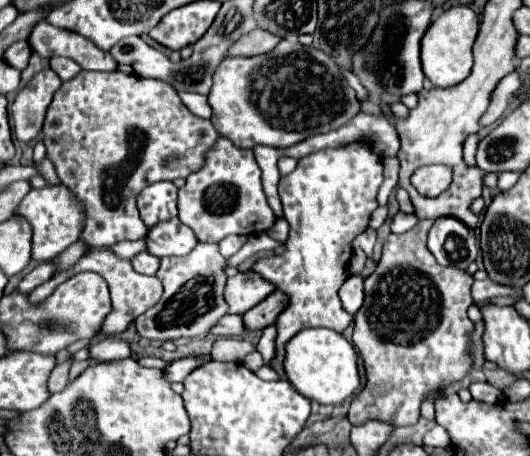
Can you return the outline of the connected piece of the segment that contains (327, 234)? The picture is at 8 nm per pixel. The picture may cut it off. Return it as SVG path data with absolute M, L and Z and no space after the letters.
M367 141L363 143L351 143L351 147L341 149L323 149L313 155L303 157L297 163L297 169L281 177L279 181L279 195L283 205L283 217L289 221L289 239L285 242L285 253L257 259L251 267L251 271L259 273L265 281L273 283L277 291L287 295L287 307L279 313L275 327L277 327L277 339L275 339L275 357L269 363L279 379L285 379L283 359L285 359L285 345L291 337L295 337L299 331L309 327L327 327L337 333L343 333L351 323L353 315L349 315L339 299L339 289L345 283L345 267L353 255L353 239L367 229L369 215L377 209L377 191L383 183L383 165L381 159L371 151L371 145Z

